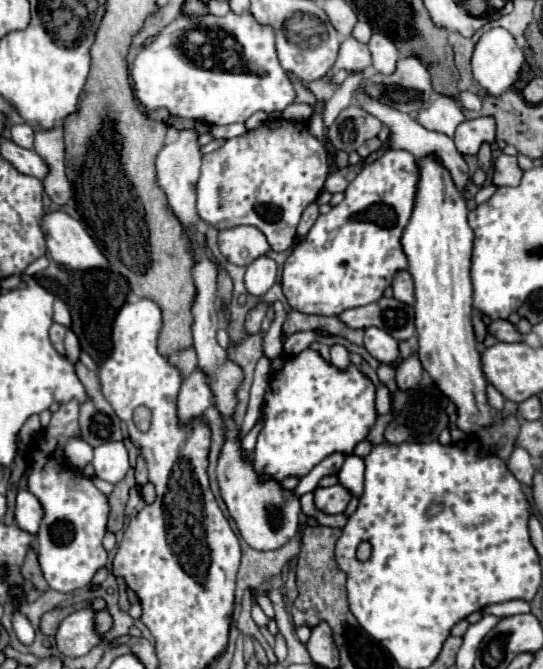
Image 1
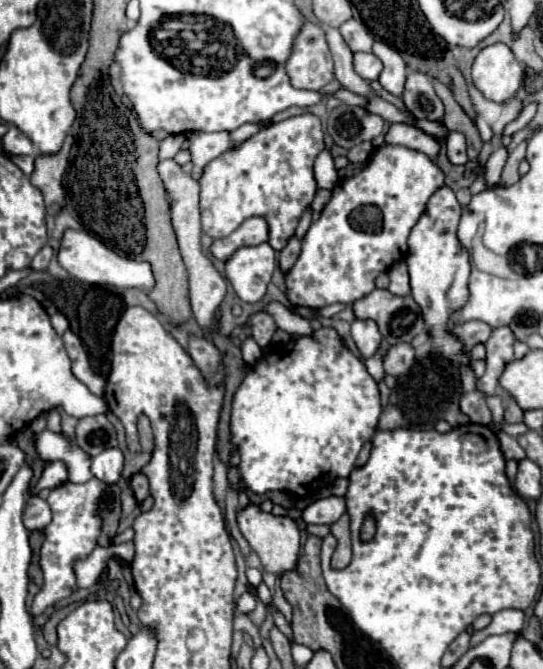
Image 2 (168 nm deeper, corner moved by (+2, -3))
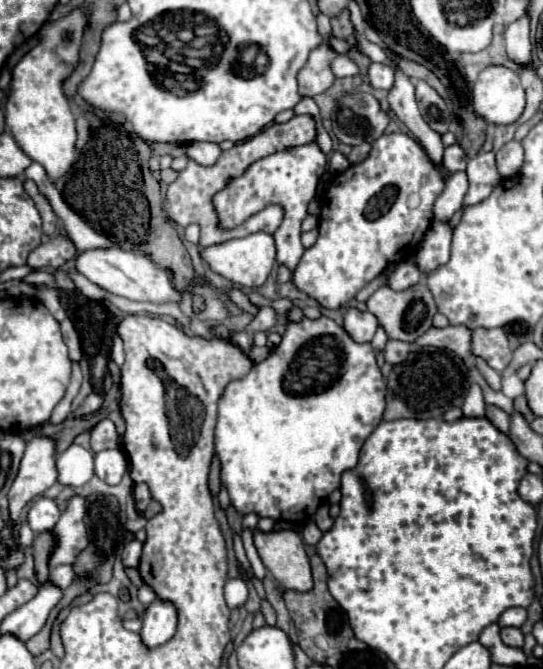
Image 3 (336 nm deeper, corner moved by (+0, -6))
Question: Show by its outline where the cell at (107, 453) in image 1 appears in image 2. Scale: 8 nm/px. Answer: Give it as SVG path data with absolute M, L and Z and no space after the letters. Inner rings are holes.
M109 449L109 451L103 451L101 455L93 457L91 473L99 481L103 481L107 485L113 485L113 483L119 481L121 471L123 471L123 453L121 453L121 449Z

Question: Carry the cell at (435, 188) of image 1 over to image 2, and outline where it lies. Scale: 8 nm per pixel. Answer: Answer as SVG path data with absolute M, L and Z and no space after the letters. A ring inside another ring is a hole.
M441 187L429 203L425 215L417 221L409 235L409 253L407 253L407 267L411 275L411 293L413 299L421 305L421 311L425 315L425 323L429 327L429 333L433 337L433 351L437 355L445 355L449 361L457 363L469 363L471 359L467 355L461 355L461 343L449 335L449 313L457 307L465 305L467 299L467 283L471 273L469 253L465 247L461 247L457 239L457 225L461 217L461 205L455 199L455 193L449 187Z

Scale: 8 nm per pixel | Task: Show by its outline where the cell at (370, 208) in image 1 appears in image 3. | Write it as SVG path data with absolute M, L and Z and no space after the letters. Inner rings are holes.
M395 132L381 136L371 144L369 156L333 178L333 184L323 196L319 214L319 236L311 248L305 250L297 268L293 270L293 284L323 308L337 310L345 306L361 288L375 280L389 264L407 260L415 254L423 234L433 220L433 204L445 188L445 178L427 158L425 150L407 134Z

